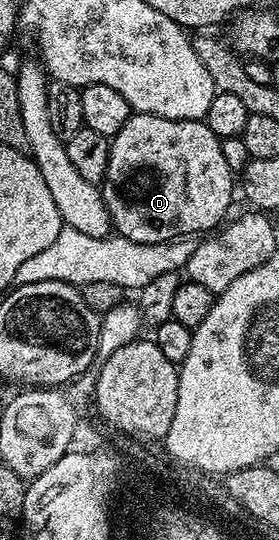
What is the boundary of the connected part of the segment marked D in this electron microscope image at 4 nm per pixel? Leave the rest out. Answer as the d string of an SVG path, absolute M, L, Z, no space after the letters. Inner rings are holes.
M131 112L128 123L120 127L115 137L110 138L110 155L108 157L108 171L106 180L101 182L101 193L104 203L107 205L108 215L113 232L119 237L126 237L136 243L164 243L173 237L188 237L191 235L206 235L217 230L227 220L226 212L230 209L230 200L236 197L236 174L230 170L224 159L224 151L219 137L207 127L205 120L200 121L177 121L161 117L155 113Z

